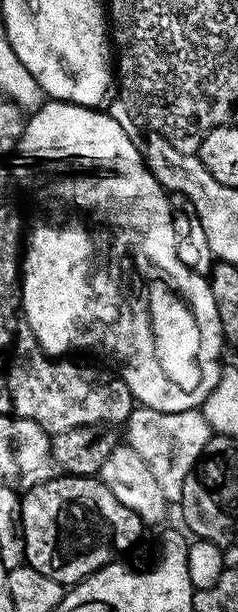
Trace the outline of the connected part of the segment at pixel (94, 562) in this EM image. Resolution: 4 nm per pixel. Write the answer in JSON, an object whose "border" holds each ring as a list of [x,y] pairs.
{"border":[[[56,475],[43,484],[33,486],[22,493],[23,537],[25,538],[26,563],[37,574],[45,574],[45,578],[53,578],[53,582],[64,586],[74,586],[94,572],[100,572],[105,565],[118,561],[122,552],[127,552],[143,536],[145,525],[143,520],[129,506],[121,506],[103,484],[102,479],[94,476]]]}

